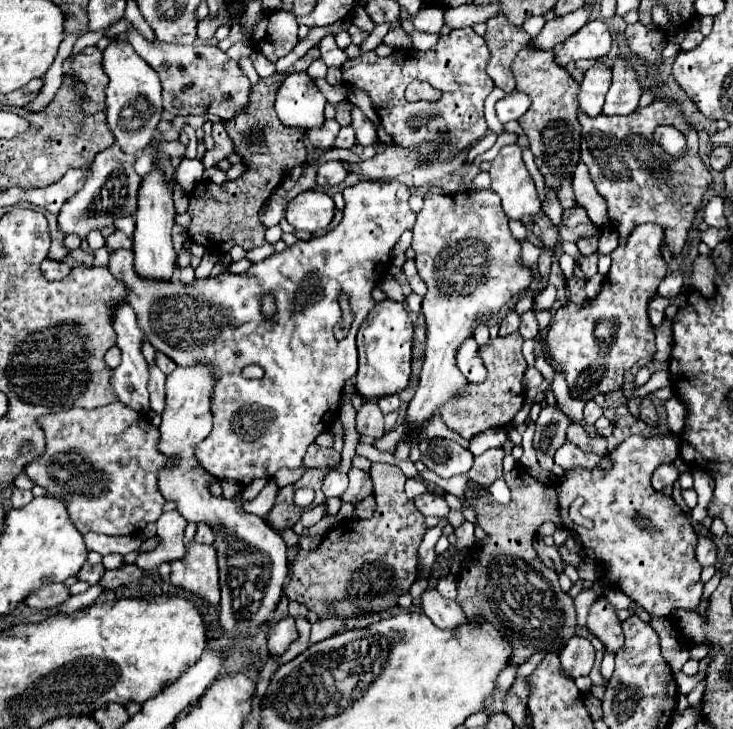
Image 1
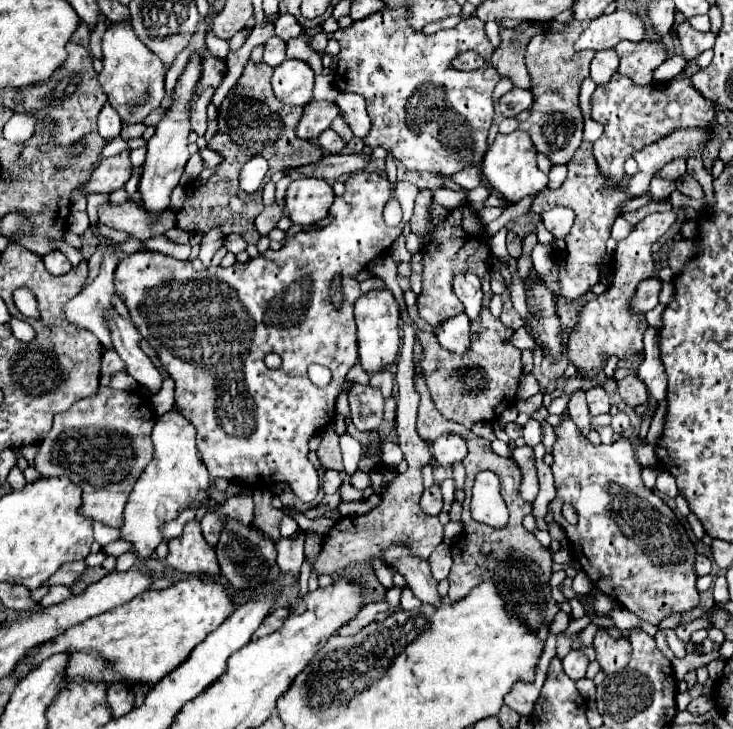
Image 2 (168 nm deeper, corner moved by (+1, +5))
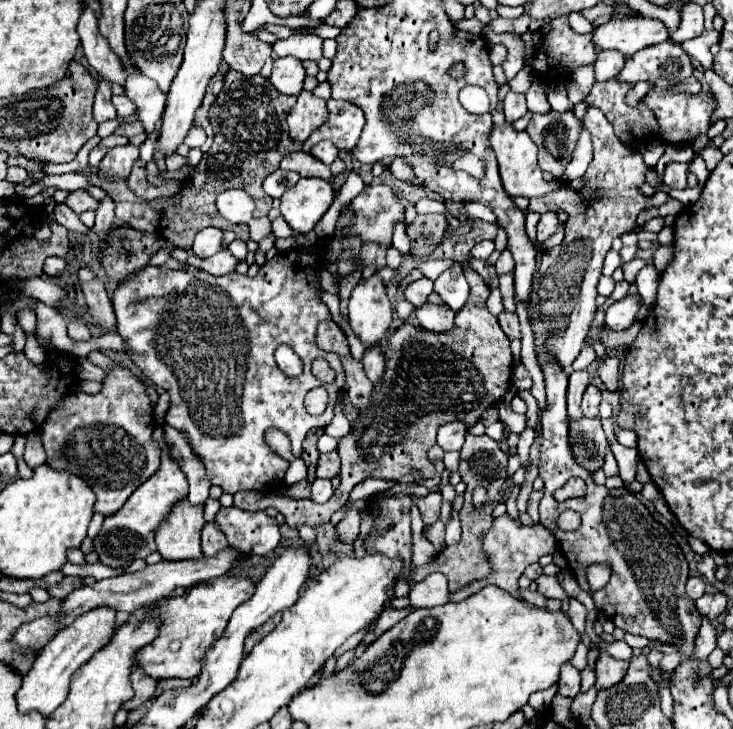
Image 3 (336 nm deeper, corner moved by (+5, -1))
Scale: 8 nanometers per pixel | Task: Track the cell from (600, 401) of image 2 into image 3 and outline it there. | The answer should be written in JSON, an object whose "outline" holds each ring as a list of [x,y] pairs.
{"outline":[[[588,386],[582,400],[582,412],[588,418],[598,418],[598,410],[600,410],[600,390],[596,386]]]}

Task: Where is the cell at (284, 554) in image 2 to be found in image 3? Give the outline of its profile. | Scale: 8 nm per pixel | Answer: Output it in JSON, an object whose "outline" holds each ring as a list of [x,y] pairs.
{"outline":[[[230,506],[220,508],[214,522],[226,534],[228,544],[246,556],[266,555],[281,539],[276,519],[266,516],[266,512],[244,512]]]}

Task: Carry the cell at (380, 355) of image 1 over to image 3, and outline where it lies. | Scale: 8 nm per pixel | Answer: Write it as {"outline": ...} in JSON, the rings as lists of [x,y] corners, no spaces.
{"outline":[[[378,274],[360,280],[354,288],[348,302],[348,320],[364,348],[374,348],[386,338],[392,322],[392,306]]]}

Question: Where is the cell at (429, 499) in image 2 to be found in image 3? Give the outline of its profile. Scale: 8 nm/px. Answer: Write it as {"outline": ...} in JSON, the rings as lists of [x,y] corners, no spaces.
{"outline":[[[432,492],[428,496],[422,496],[418,500],[418,508],[420,508],[420,514],[422,514],[422,520],[426,526],[434,524],[440,516],[440,504],[442,504],[442,496],[440,492]]]}

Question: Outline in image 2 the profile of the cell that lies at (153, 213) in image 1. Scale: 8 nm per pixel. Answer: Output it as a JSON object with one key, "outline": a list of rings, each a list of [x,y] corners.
{"outline":[[[194,52],[188,58],[188,64],[182,72],[182,76],[178,78],[178,84],[172,92],[172,104],[170,108],[164,112],[162,120],[156,124],[156,134],[148,140],[148,154],[146,154],[146,162],[144,162],[144,172],[140,178],[140,186],[138,192],[144,198],[144,206],[150,210],[152,220],[156,220],[156,216],[170,204],[170,194],[174,190],[174,186],[178,184],[184,166],[190,158],[188,154],[188,136],[190,136],[190,106],[196,100],[196,80],[200,80],[202,76],[202,54]]]}

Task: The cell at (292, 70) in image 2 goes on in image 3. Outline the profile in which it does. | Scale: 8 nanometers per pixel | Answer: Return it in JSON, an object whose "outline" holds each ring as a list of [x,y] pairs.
{"outline":[[[286,56],[286,58],[274,60],[270,82],[280,94],[298,96],[302,92],[304,78],[306,78],[306,70],[298,58]]]}

